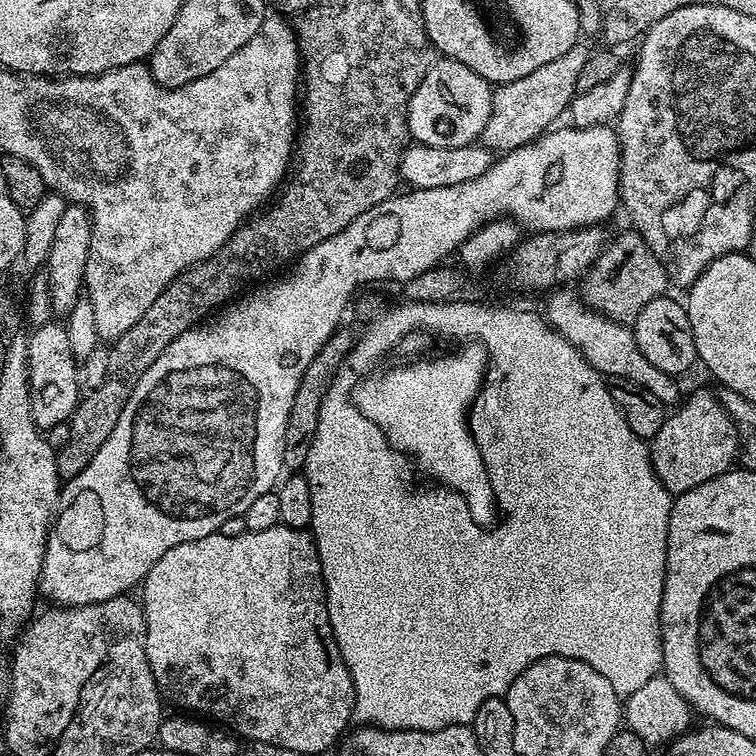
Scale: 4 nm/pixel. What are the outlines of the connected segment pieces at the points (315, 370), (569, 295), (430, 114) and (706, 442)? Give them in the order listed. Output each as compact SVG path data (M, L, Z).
M341 326L322 346L322 350L318 350L318 354L314 354L310 366L306 366L306 370L298 382L298 394L294 394L294 406L290 406L290 418L286 422L286 434L284 435L285 469L303 469L306 454L310 454L310 442L314 442L314 434L318 430L318 418L322 410L322 402L330 390L336 368L346 358L353 343L354 332L352 334L347 326Z
M556 290L547 297L546 319L558 335L566 338L566 342L573 344L584 355L586 362L590 362L594 370L598 370L605 378L626 378L630 382L638 382L638 386L646 386L646 390L650 390L650 394L654 394L654 398L658 398L666 406L675 405L681 399L680 388L676 385L677 377L658 370L654 362L646 362L646 358L638 350L635 331L629 325L620 324L595 312L575 291L564 291L568 290Z
M447 58L437 59L430 66L426 78L414 90L408 107L408 134L415 143L457 148L475 144L484 133L492 113L493 85L474 74L470 66Z
M692 392L686 400L687 396L675 409L677 412L665 419L660 433L650 441L652 467L671 494L694 490L694 486L702 486L702 482L710 482L710 478L718 478L729 471L737 463L742 443L737 423L728 416L715 395Z

